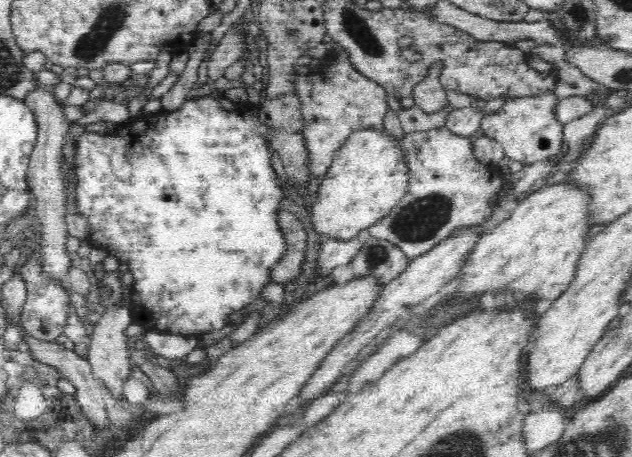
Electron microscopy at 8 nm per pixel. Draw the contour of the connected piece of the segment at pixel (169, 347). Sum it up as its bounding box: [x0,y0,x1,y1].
[144,330,199,362]

